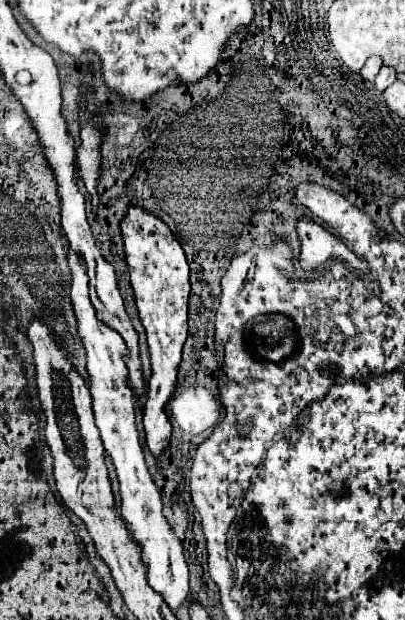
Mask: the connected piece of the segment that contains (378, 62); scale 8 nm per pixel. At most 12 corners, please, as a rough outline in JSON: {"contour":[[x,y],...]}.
{"contour":[[368,58],[360,76],[364,80],[374,80],[382,58]]}

